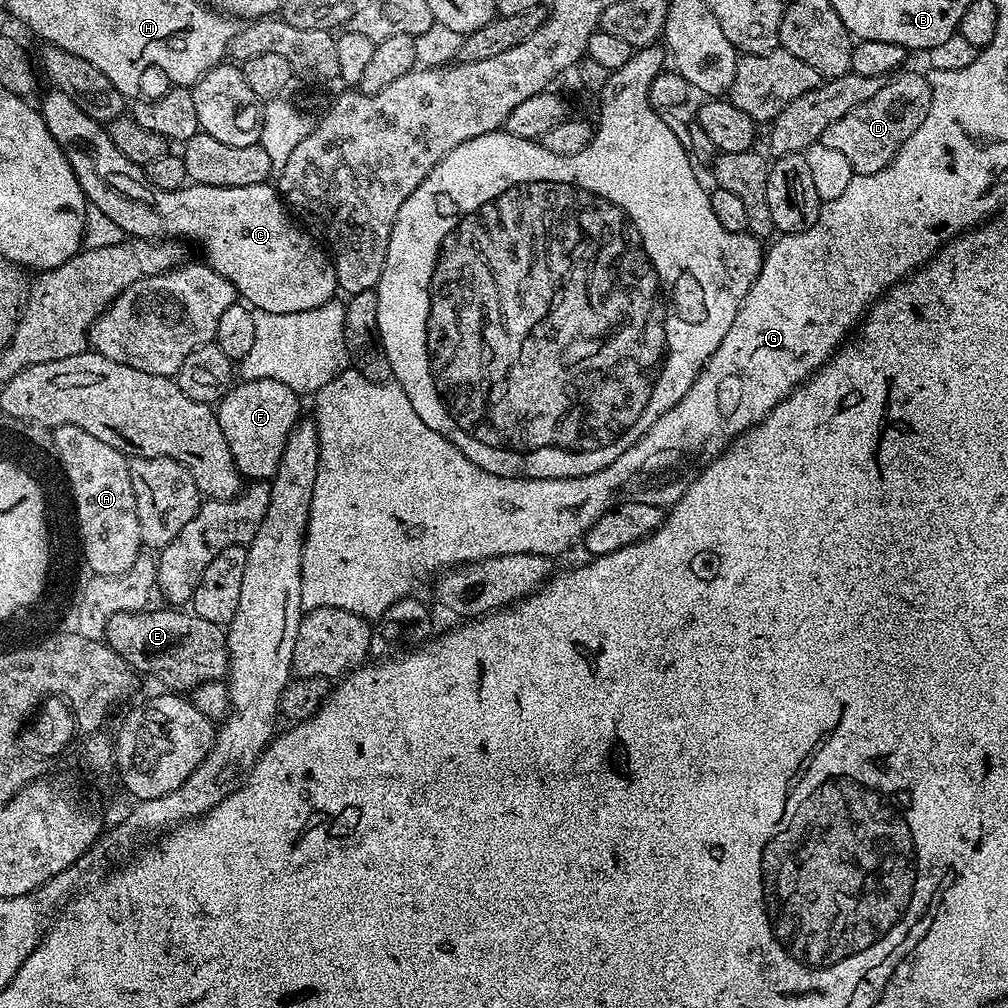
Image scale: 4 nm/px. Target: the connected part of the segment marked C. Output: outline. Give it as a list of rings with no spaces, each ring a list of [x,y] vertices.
[[[51,90],[44,96],[44,101],[38,104],[40,114],[46,122],[46,130],[50,130],[50,134],[54,138],[54,142],[58,142],[58,146],[62,150],[62,154],[66,156],[70,162],[70,166],[74,170],[74,174],[78,178],[78,186],[82,186],[84,197],[87,198],[89,205],[93,209],[96,208],[113,224],[116,228],[121,228],[128,238],[185,238],[184,236],[224,236],[224,240],[228,244],[236,244],[236,272],[240,276],[260,276],[260,305],[259,311],[269,312],[270,314],[294,314],[295,312],[305,312],[306,310],[314,310],[318,306],[322,306],[326,302],[330,302],[337,295],[336,287],[336,271],[332,265],[331,259],[326,255],[325,249],[299,223],[292,224],[293,217],[290,215],[289,209],[286,207],[279,191],[275,187],[271,188],[271,183],[265,182],[255,184],[254,186],[206,186],[195,182],[189,183],[187,186],[179,188],[171,192],[170,190],[158,190],[144,177],[144,169],[141,165],[130,162],[130,158],[126,158],[126,154],[122,154],[122,150],[118,150],[118,146],[114,146],[114,142],[110,138],[107,127],[84,114],[66,94],[59,90]]]

